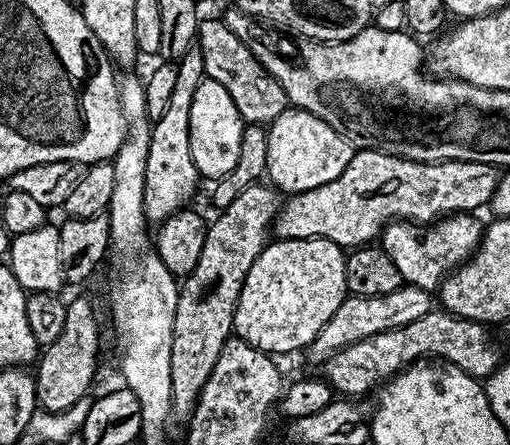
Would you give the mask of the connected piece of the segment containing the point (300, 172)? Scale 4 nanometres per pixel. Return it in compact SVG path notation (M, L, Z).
M288 106L269 125L267 141L269 158L265 176L283 194L313 190L317 186L325 186L325 182L333 182L333 178L337 178L341 170L349 166L353 155L351 143L341 134L337 134L333 126L294 106Z

